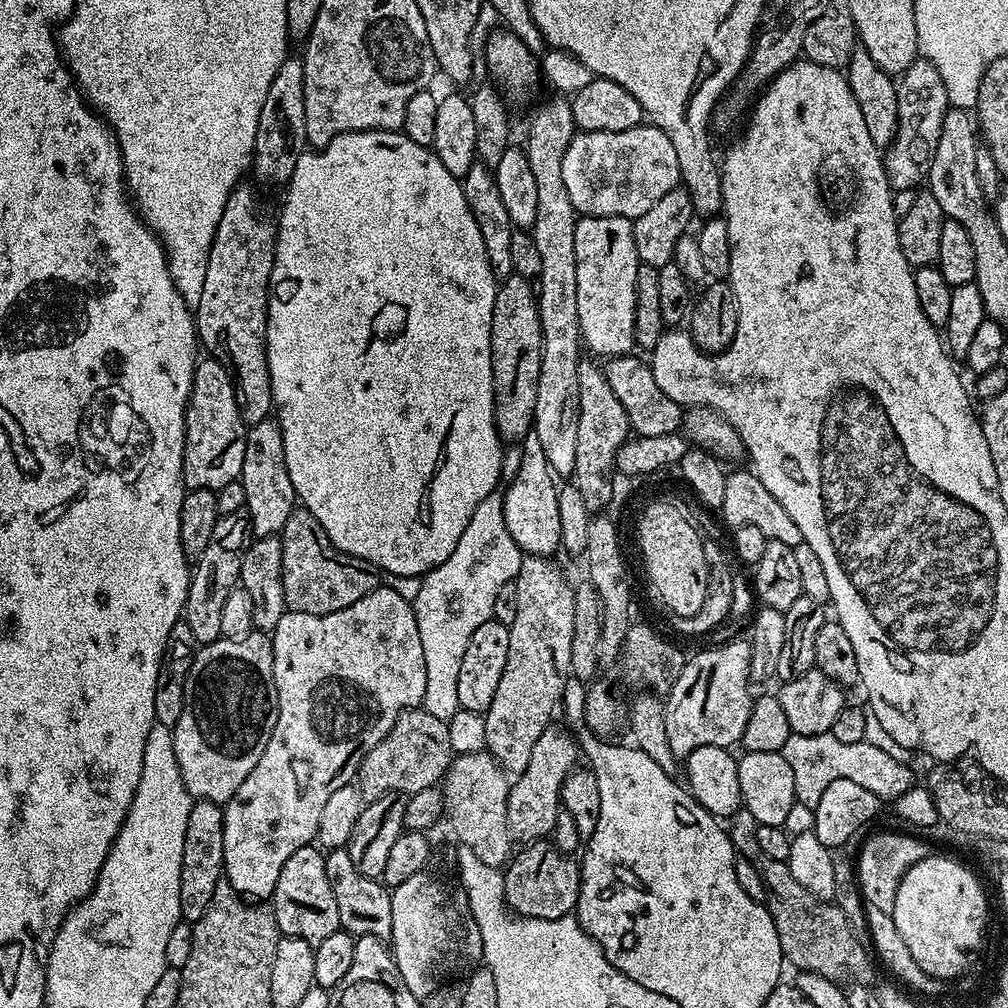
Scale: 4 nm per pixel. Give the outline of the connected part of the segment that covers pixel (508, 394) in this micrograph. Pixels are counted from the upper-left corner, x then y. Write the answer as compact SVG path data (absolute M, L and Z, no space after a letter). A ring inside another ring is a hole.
M515 274L507 276L499 281L496 290L490 330L494 422L501 440L505 442L523 441L525 439L523 436L533 431L534 402L538 402L538 374L543 349L540 306L533 281Z

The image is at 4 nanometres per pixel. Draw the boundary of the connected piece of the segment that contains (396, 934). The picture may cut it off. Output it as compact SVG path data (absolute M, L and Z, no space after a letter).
M425 870L414 874L414 878L406 878L406 882L402 882L402 886L391 889L392 894L392 939L390 941L390 951L392 957L396 959L396 969L402 974L402 982L406 982L406 986L410 990L410 994L414 994L417 998L427 998L437 991L436 980L444 980L447 976L456 976L459 972L467 973L469 970L475 969L477 965L483 961L484 947L482 946L482 934L480 927L474 922L472 913L468 911L467 903L459 895L448 892L448 888L436 876L431 876L431 871Z

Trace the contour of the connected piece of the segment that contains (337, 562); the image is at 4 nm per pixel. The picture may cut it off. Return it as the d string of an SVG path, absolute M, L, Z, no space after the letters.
M302 506L296 507L290 518L286 518L286 526L279 537L282 542L282 590L285 605L291 611L319 616L334 614L334 610L342 610L381 587L382 576L378 569L362 558L339 552L326 530L322 530L322 522Z

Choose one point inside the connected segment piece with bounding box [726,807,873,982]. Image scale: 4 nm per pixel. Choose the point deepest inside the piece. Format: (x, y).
(815, 936)

